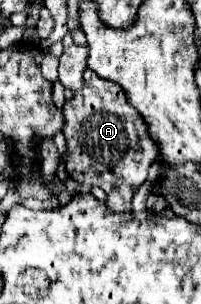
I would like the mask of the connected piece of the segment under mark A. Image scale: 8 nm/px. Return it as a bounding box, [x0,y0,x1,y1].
[63,69,159,203]

